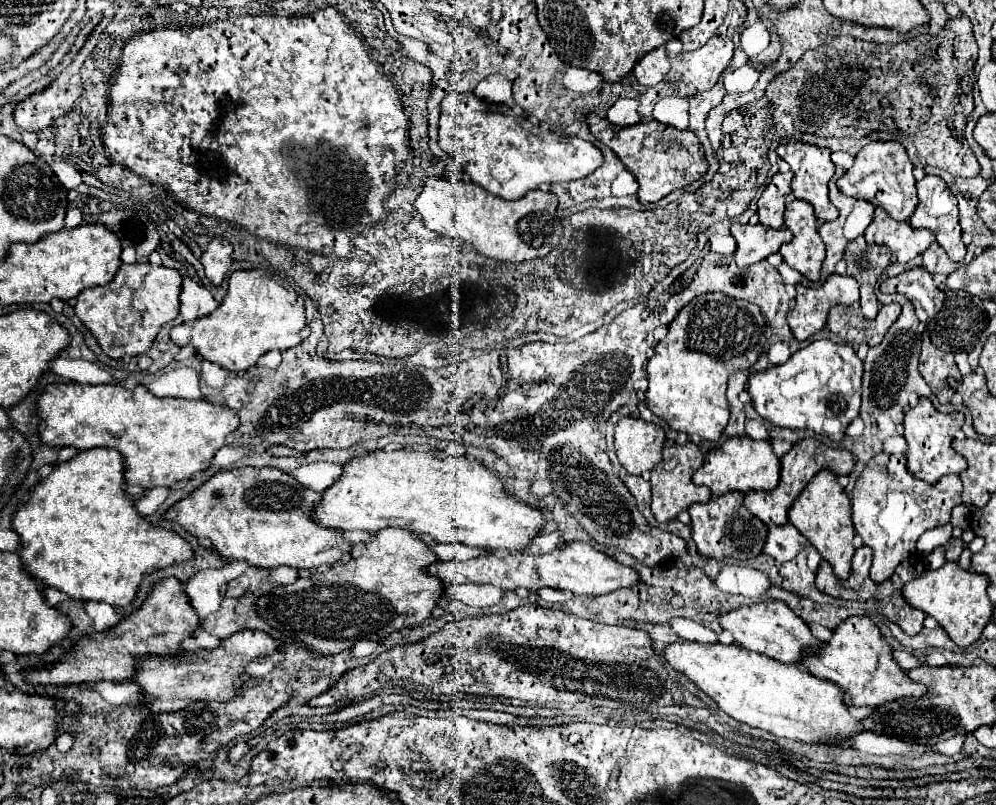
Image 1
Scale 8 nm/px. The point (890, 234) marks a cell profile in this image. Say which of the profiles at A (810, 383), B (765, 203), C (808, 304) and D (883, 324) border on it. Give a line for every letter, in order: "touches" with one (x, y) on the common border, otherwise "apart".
A: apart
B: apart
C: apart
D: apart

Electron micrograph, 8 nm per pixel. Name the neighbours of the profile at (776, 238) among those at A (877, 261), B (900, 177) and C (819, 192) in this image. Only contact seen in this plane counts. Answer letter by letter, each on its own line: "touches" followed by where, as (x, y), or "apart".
A: apart
B: apart
C: apart

